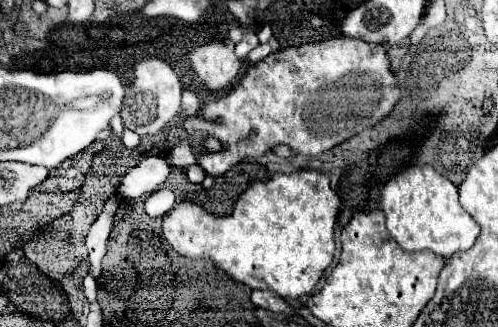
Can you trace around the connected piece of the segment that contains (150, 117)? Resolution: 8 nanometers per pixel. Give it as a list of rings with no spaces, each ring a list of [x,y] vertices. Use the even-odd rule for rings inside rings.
[[[145,59],[135,65],[135,81],[129,85],[123,109],[122,121],[127,129],[139,135],[155,135],[163,130],[167,123],[179,113],[181,105],[181,81],[175,71],[161,59]],[[161,125],[161,127],[159,127]]]

